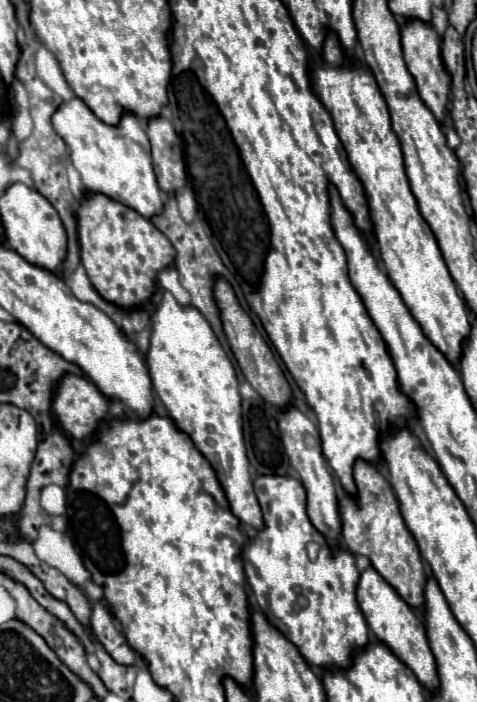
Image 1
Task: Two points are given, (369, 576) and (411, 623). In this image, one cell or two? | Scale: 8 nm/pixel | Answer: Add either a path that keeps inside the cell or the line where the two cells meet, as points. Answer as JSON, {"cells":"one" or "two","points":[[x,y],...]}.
{"cells":"one","points":[[384,598],[399,618]]}

